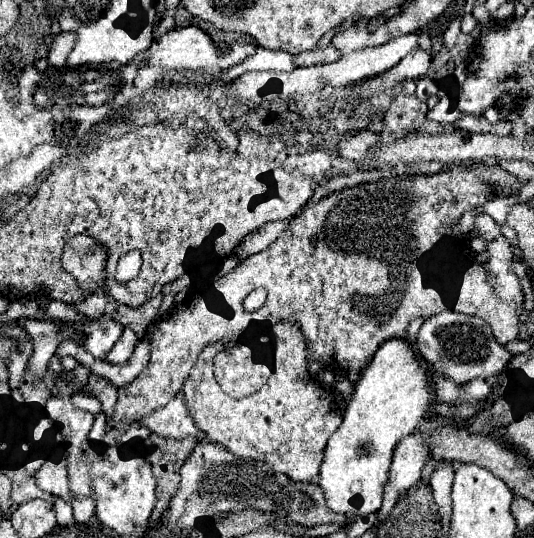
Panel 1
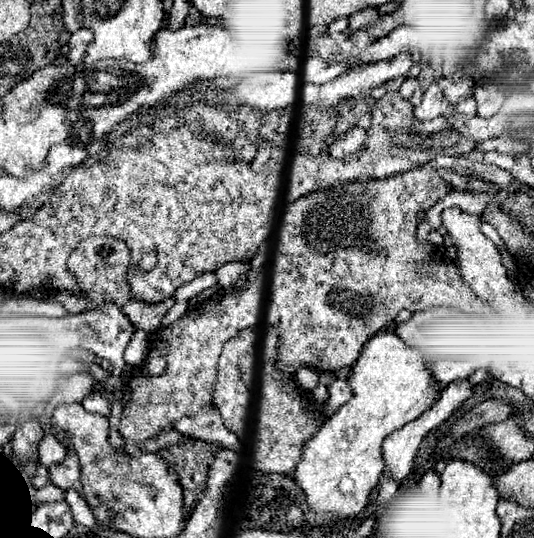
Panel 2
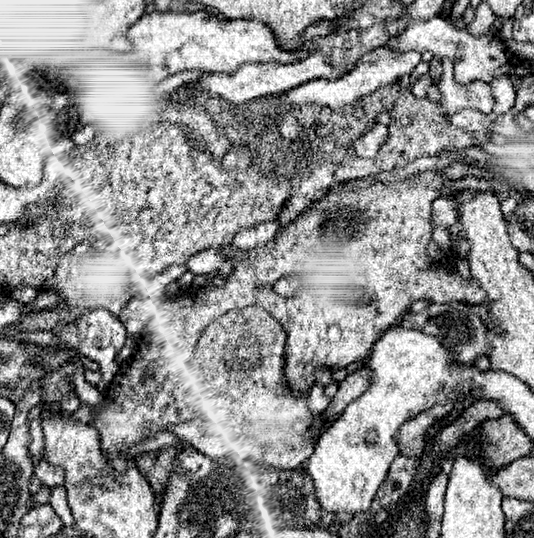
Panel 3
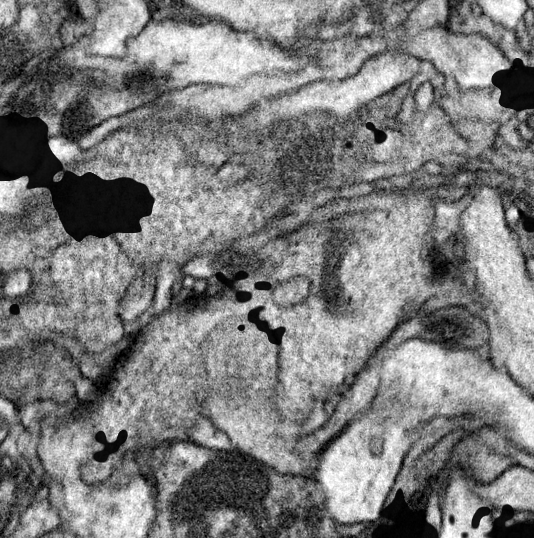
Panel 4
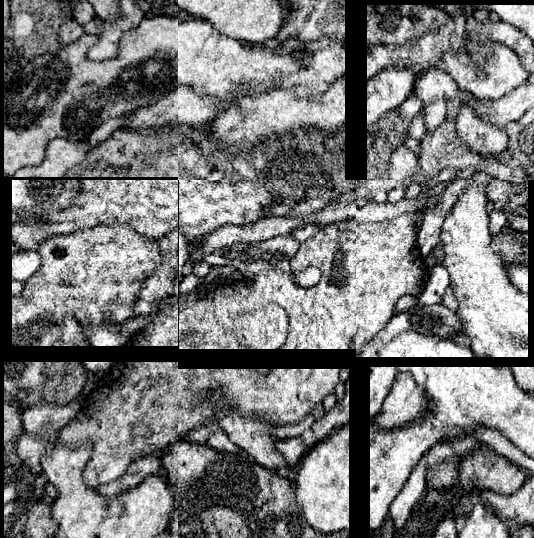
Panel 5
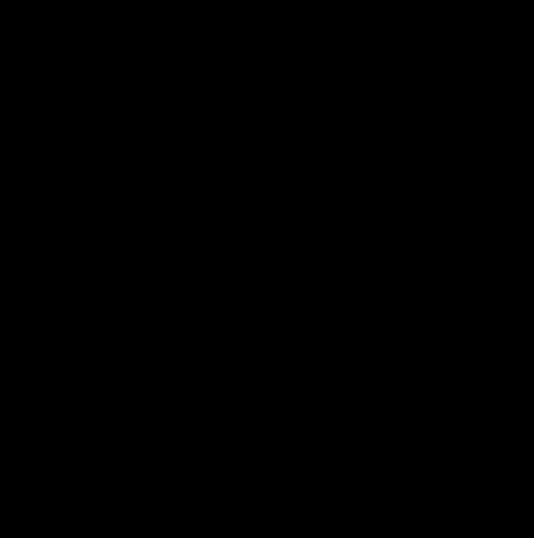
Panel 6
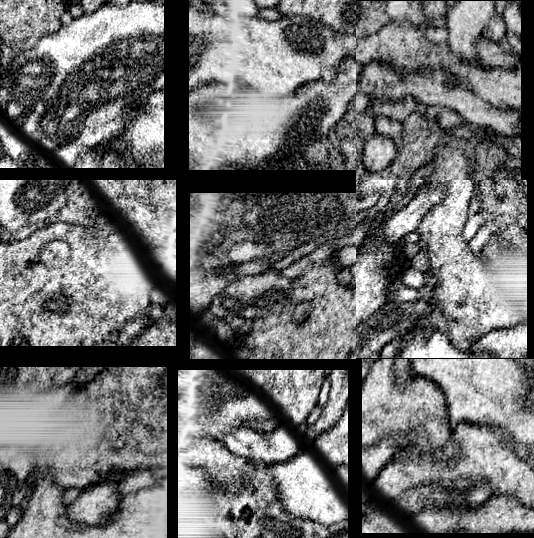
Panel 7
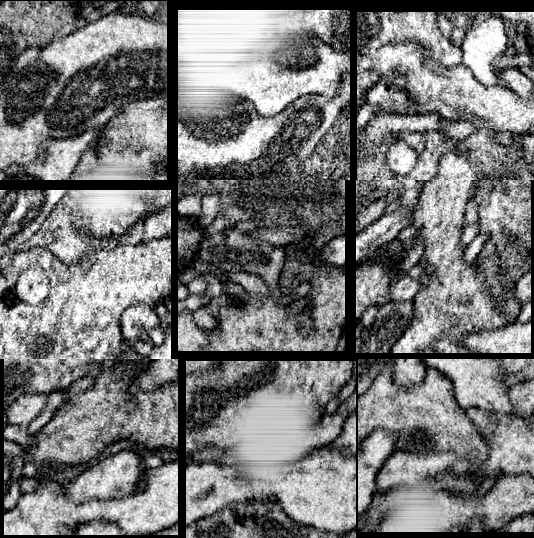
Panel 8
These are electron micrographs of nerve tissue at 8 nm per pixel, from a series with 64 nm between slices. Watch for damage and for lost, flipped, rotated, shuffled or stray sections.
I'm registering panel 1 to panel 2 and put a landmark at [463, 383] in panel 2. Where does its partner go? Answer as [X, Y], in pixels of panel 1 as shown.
[473, 385]

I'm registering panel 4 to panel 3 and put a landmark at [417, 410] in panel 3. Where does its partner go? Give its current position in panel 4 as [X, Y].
[417, 419]

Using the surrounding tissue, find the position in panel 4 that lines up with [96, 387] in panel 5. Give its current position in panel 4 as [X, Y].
[90, 389]

